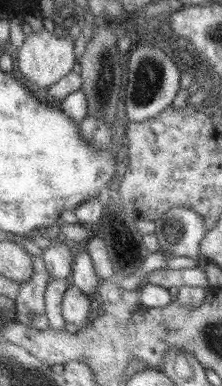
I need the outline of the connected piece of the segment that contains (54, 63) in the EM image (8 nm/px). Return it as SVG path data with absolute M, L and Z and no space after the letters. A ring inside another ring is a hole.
M44 28L25 37L17 52L19 73L37 87L48 88L49 85L59 81L73 69L76 61L73 56L73 39L62 33L49 33Z

